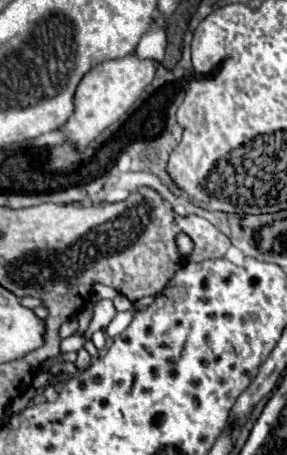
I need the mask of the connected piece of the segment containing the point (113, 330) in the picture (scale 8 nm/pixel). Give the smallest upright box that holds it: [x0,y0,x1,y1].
[106,304,136,338]

